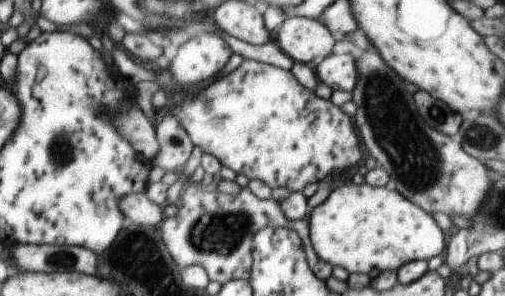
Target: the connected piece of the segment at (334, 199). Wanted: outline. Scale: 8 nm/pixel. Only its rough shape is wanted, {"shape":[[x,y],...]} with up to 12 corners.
{"shape":[[392,185],[331,191],[315,254],[375,276],[439,256],[443,231]]}

